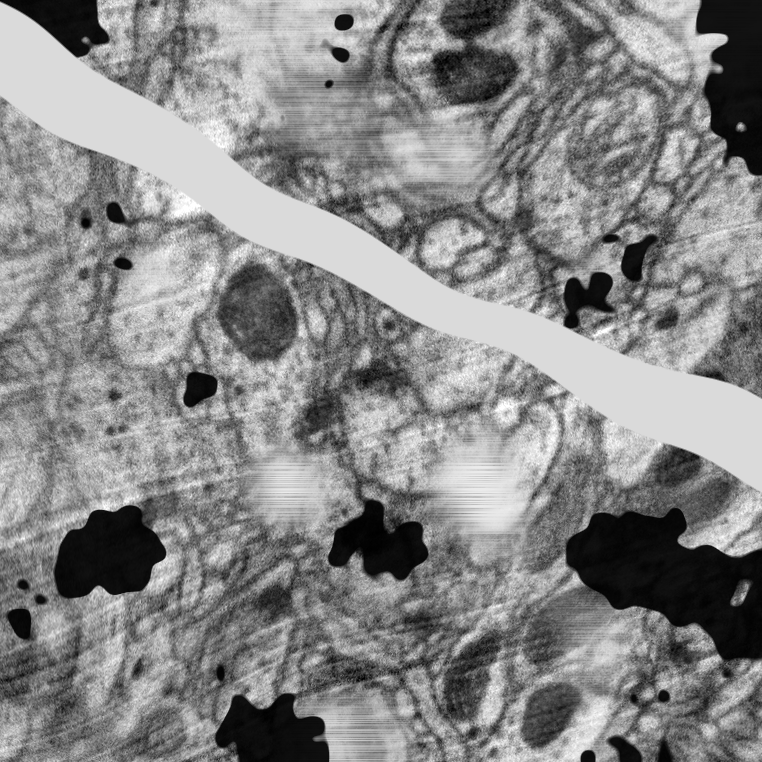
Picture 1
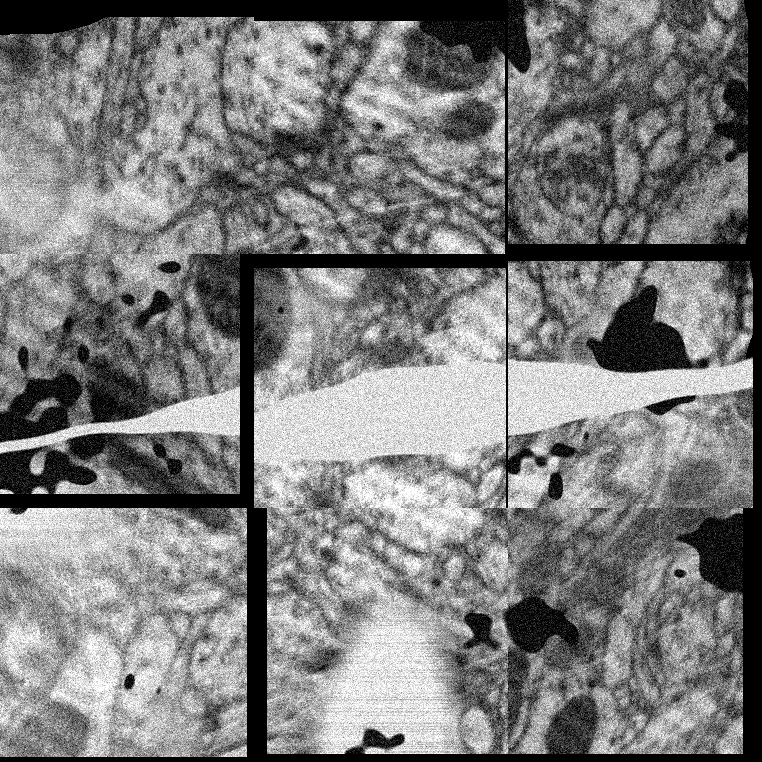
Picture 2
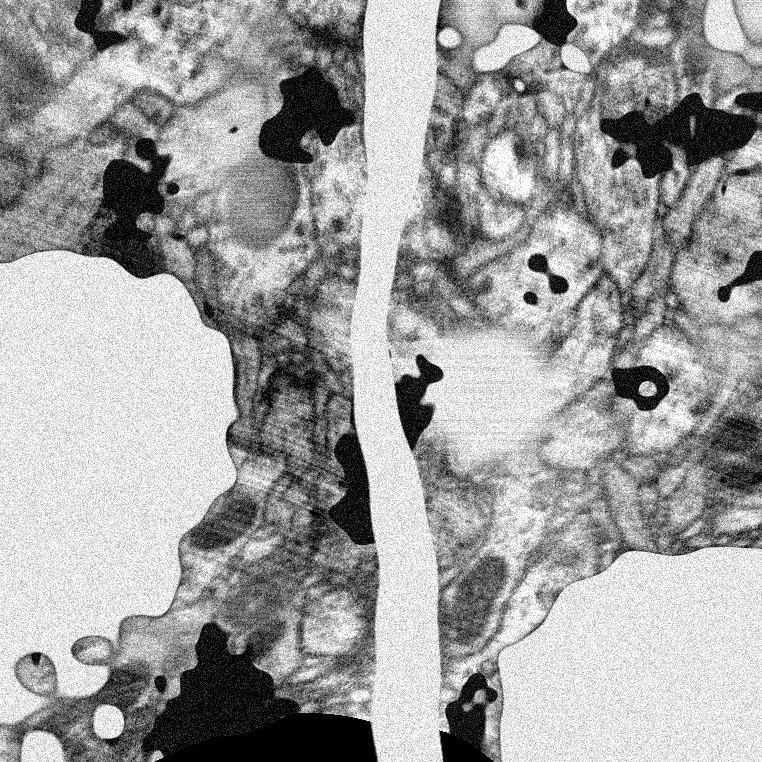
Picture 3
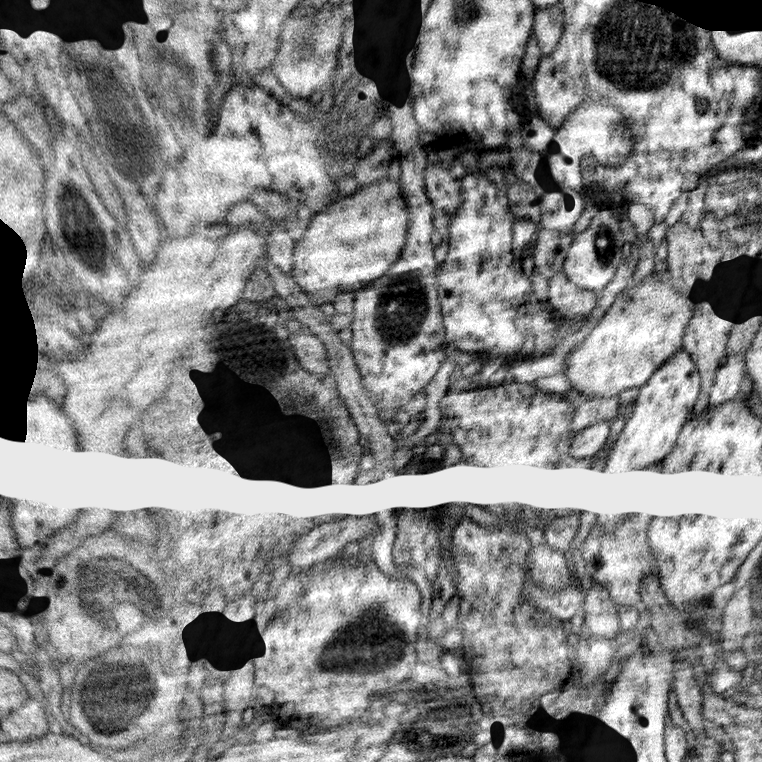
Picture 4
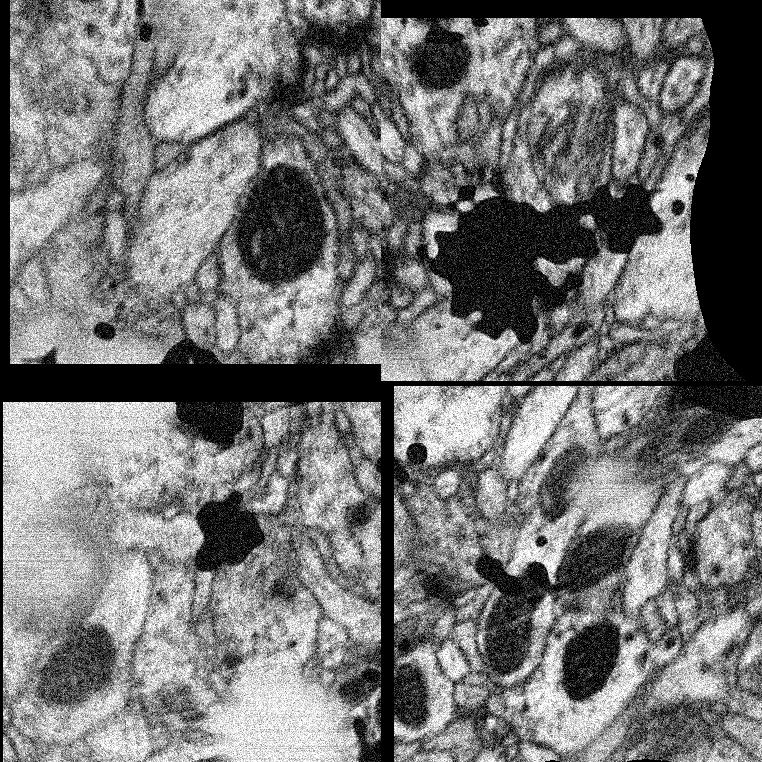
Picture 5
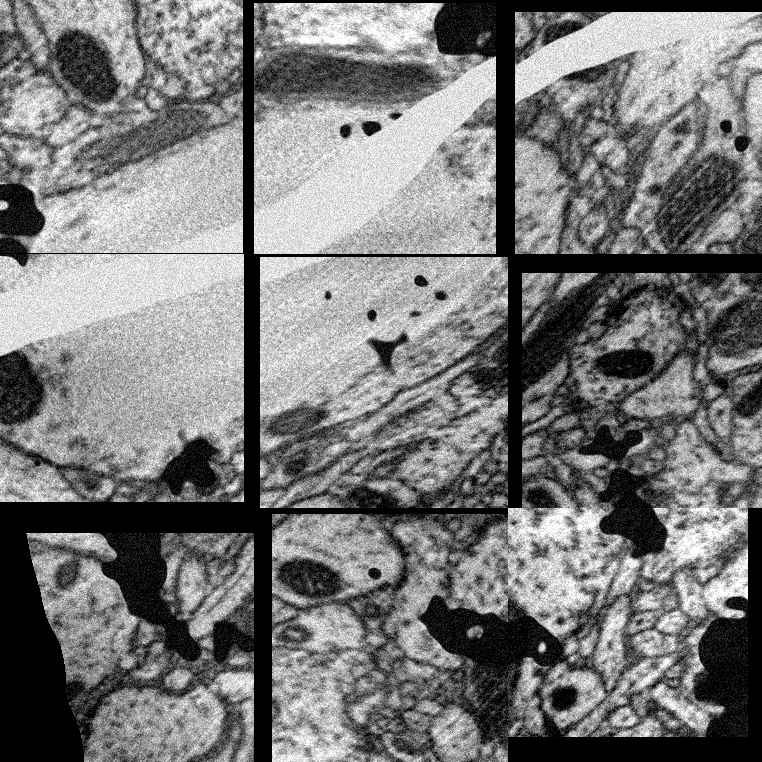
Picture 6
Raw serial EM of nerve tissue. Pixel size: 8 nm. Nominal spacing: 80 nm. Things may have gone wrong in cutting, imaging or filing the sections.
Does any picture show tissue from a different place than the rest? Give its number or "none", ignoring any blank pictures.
6

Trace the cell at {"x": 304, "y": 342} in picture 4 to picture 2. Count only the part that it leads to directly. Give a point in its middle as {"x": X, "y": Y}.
{"x": 164, "y": 377}

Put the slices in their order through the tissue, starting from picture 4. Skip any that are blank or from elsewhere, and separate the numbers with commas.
4, 3, 2, 5, 1

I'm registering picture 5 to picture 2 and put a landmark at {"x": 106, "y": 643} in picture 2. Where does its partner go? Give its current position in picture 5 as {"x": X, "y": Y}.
{"x": 140, "y": 576}

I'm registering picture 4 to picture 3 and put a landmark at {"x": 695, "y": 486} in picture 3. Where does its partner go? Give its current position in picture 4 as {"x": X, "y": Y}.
{"x": 734, "y": 628}

